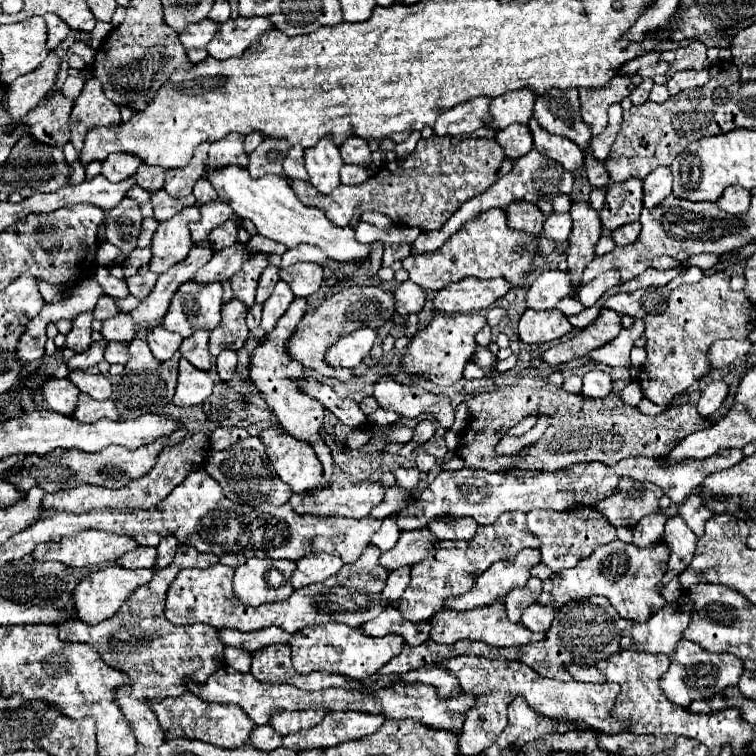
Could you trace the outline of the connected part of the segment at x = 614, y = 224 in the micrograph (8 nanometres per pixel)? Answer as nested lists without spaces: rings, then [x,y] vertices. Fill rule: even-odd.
[[[630,178],[626,182],[612,184],[606,190],[606,202],[600,210],[600,222],[604,230],[616,230],[624,224],[636,222],[642,210],[642,180]]]

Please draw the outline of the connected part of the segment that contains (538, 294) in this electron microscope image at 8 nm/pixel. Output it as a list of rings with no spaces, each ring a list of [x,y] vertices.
[[[548,270],[542,272],[536,282],[526,292],[526,306],[532,310],[550,310],[558,304],[558,300],[570,294],[570,278],[566,272]]]

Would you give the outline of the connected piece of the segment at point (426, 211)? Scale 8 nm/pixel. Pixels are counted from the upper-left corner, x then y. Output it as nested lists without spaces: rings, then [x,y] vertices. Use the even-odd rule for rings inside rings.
[[[432,136],[428,140],[420,140],[410,158],[396,160],[396,170],[380,170],[362,186],[340,184],[332,194],[324,196],[318,194],[310,182],[292,178],[286,180],[306,206],[322,208],[336,226],[350,226],[356,210],[358,214],[364,210],[378,210],[386,214],[396,226],[440,230],[466,200],[486,192],[498,180],[498,170],[504,158],[504,150],[490,138],[470,138],[454,146],[450,138]]]

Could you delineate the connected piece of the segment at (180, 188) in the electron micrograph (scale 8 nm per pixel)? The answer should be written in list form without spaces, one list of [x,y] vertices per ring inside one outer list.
[[[208,142],[198,146],[190,164],[182,170],[168,170],[166,172],[166,186],[164,190],[172,196],[172,198],[184,198],[188,194],[192,194],[194,184],[202,178],[202,170],[206,166],[206,156],[208,156]]]

